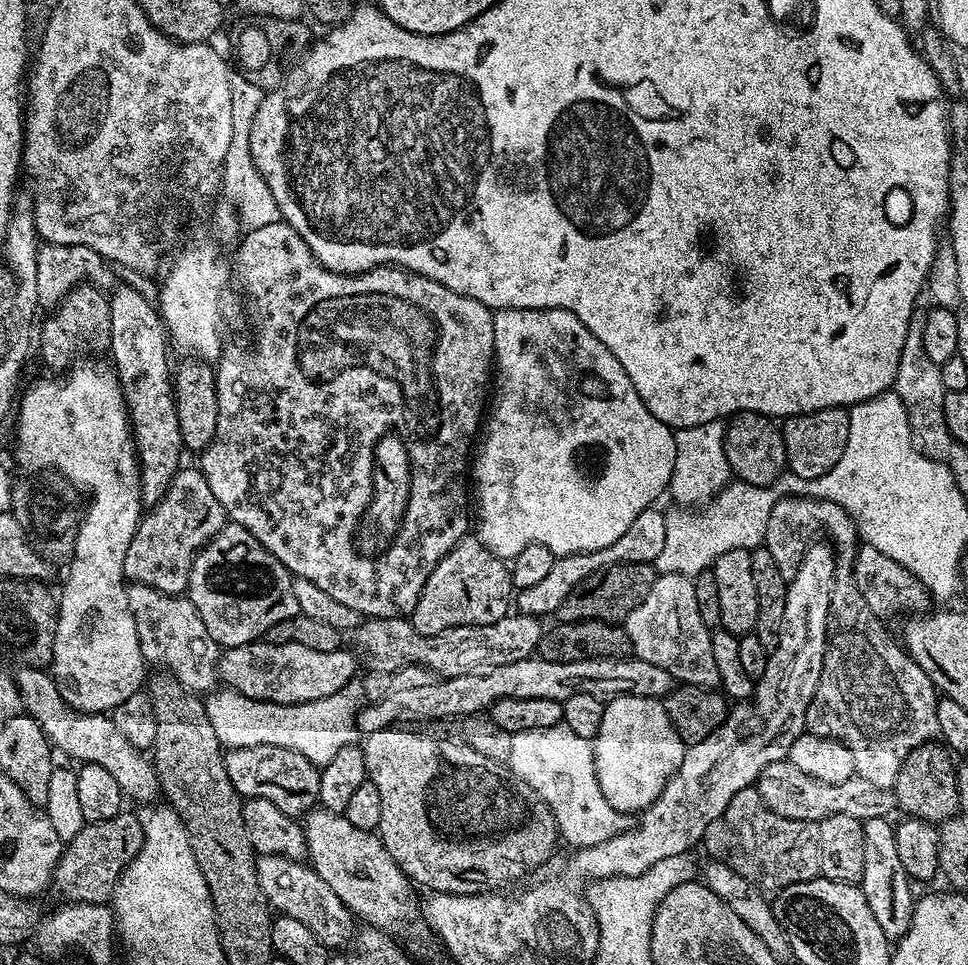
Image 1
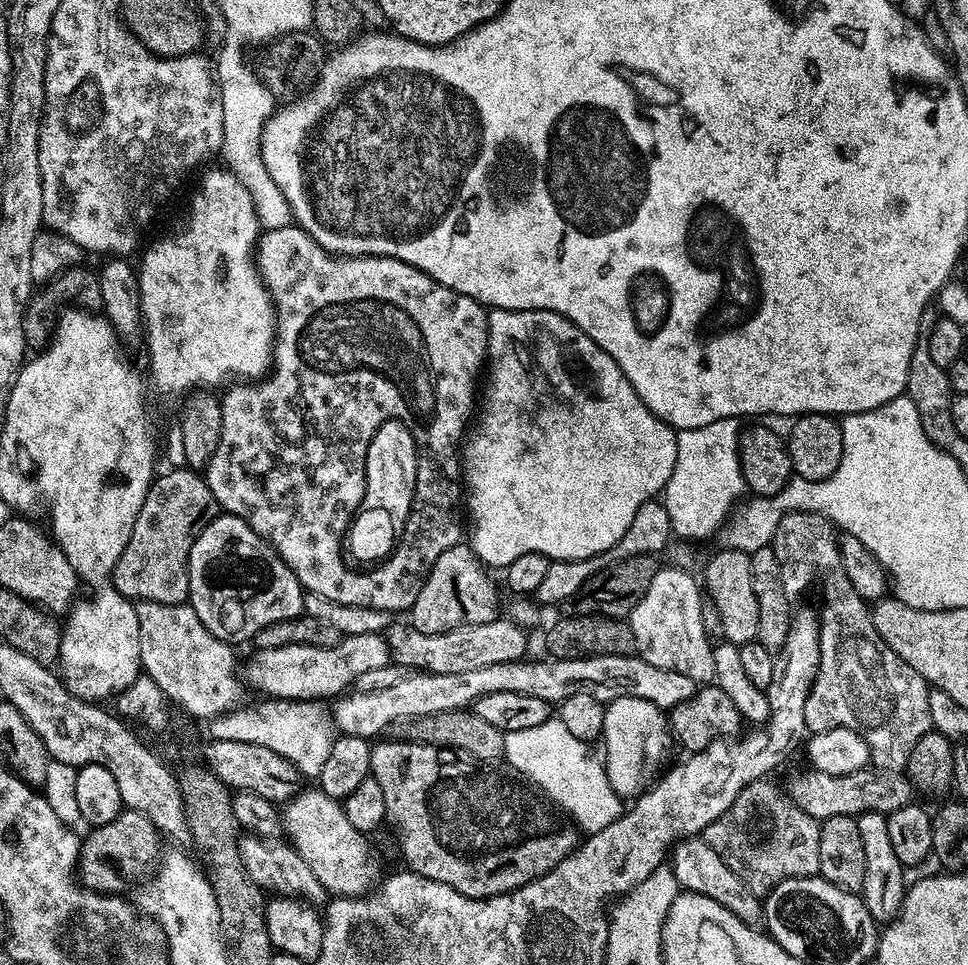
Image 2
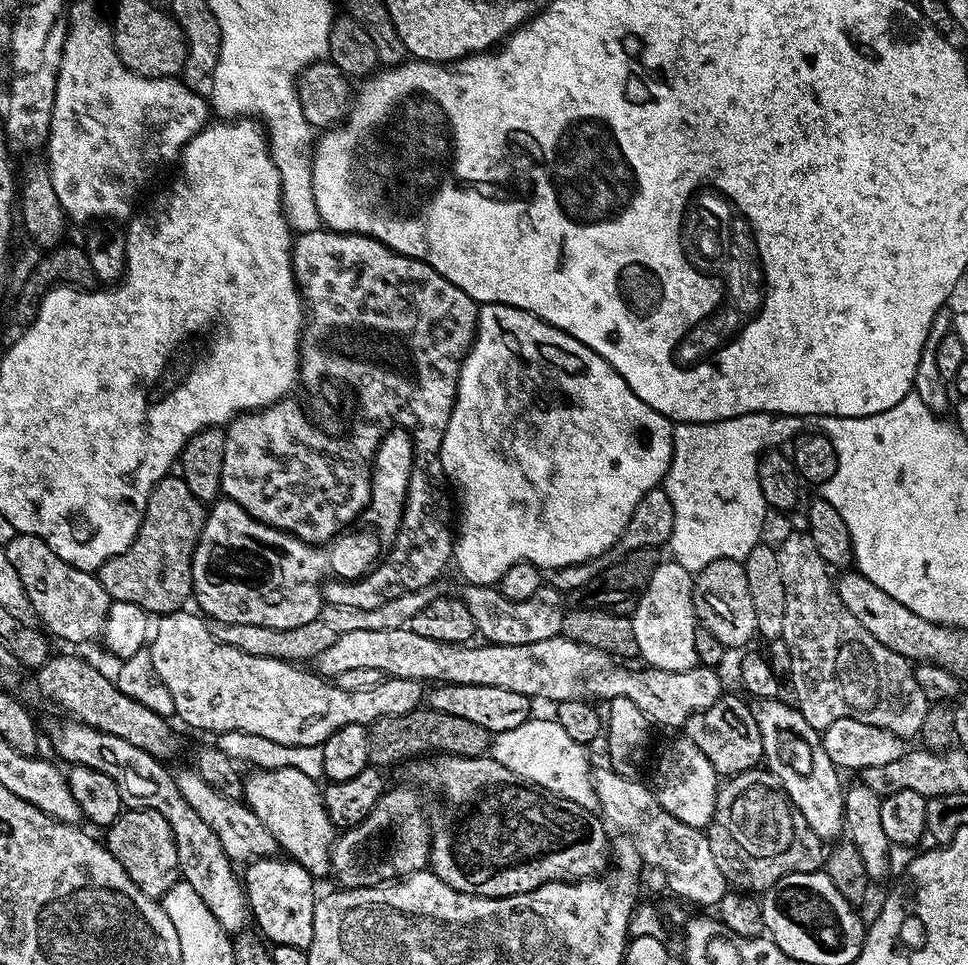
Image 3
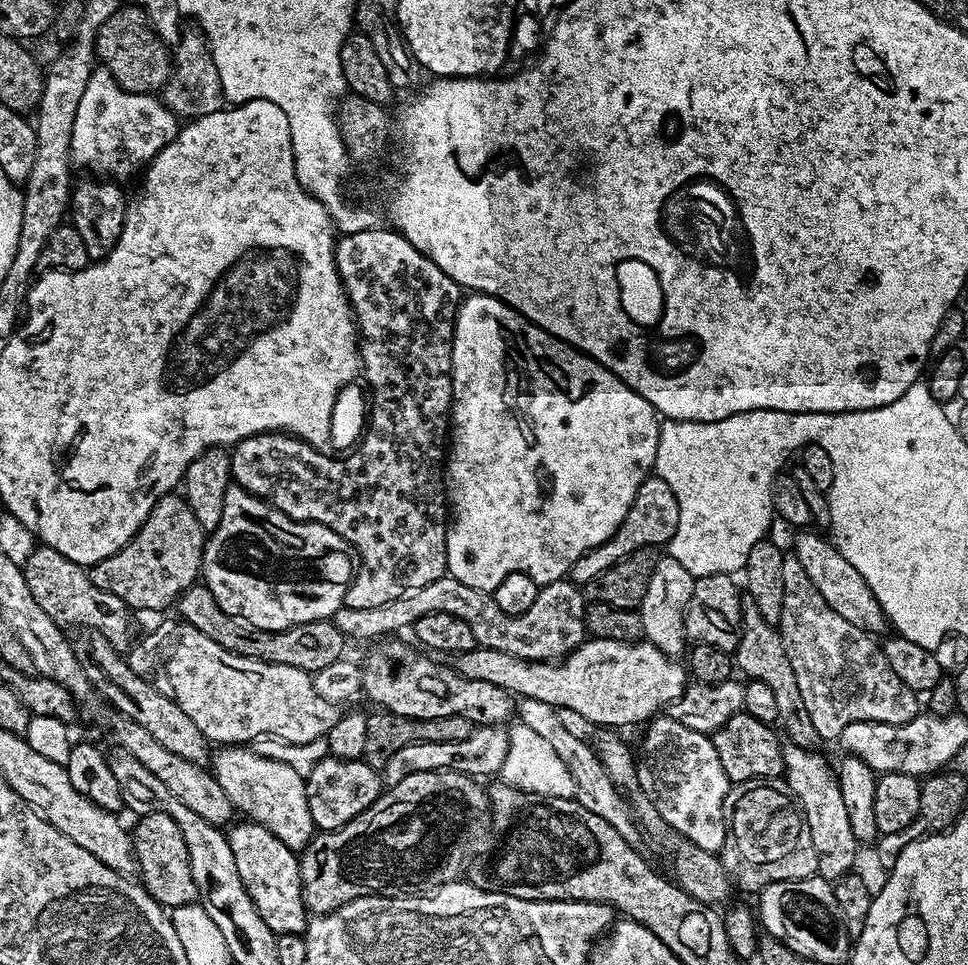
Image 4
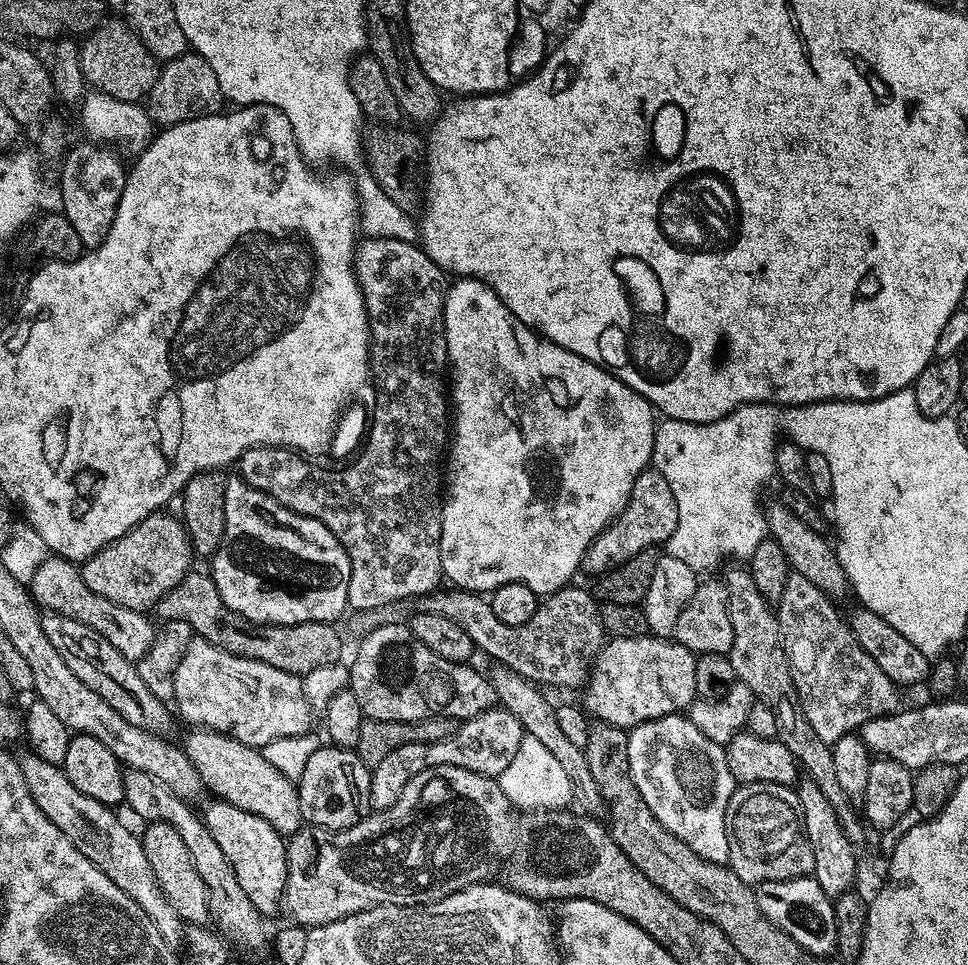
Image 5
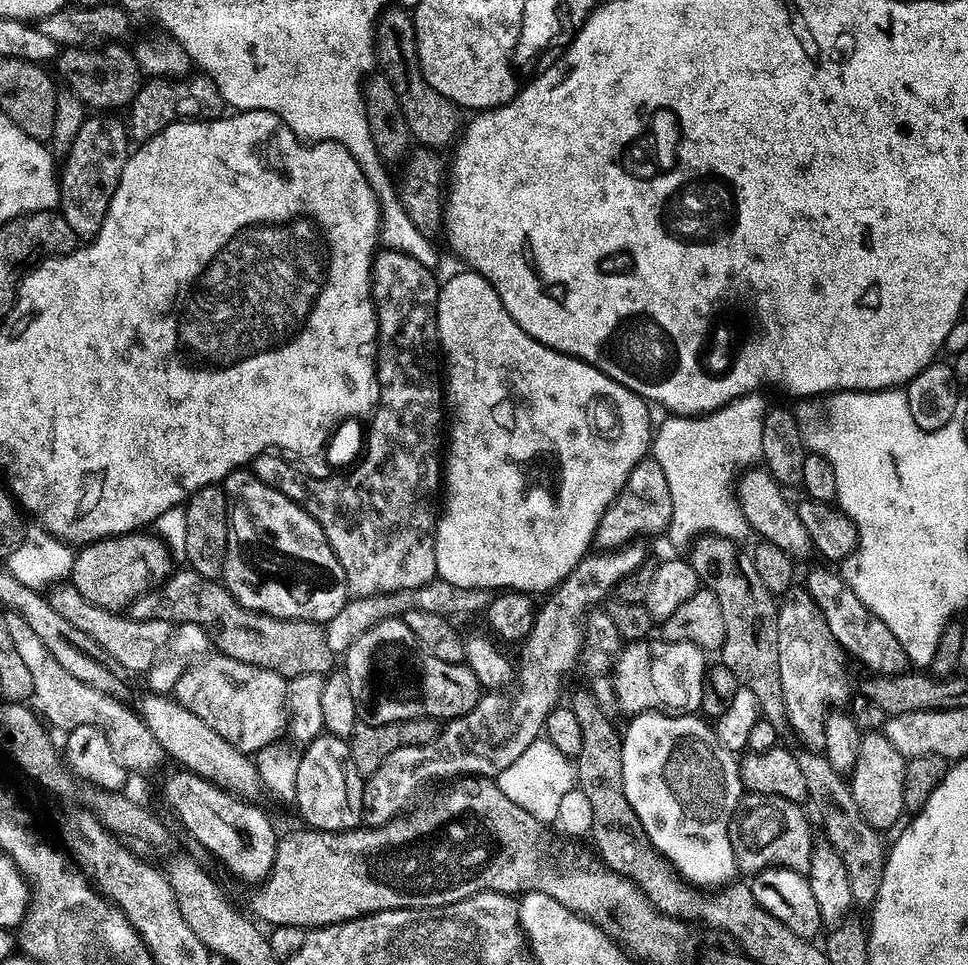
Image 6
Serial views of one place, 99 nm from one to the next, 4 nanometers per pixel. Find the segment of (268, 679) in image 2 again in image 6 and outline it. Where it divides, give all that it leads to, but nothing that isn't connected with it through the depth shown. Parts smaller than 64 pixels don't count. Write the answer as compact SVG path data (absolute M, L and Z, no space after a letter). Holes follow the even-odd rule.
M659 638L627 643L616 662L616 698L627 715L662 711L691 715L700 709L702 686L708 669L707 655L693 643L667 643Z

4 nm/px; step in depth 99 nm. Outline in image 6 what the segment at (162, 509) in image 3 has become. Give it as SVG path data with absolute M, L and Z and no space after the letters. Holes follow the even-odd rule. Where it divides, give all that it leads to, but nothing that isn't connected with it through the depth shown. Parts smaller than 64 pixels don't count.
M137 530L122 536L107 536L104 540L93 540L76 552L72 563L70 582L94 606L102 606L111 612L123 613L142 594L158 584L164 583L173 569L168 549L155 535Z

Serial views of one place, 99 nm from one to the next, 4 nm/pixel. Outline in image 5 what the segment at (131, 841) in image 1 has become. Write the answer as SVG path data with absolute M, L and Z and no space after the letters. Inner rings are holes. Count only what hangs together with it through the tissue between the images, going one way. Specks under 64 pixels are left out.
M159 822L149 823L145 828L148 829L142 832L140 836L142 850L146 850L146 858L150 862L150 870L154 870L154 878L158 878L158 886L162 890L162 894L166 894L170 906L174 906L174 910L180 915L180 919L185 925L207 925L210 920L210 911L206 886L198 874L198 870L194 870L194 861L190 858L190 850L186 850L186 845L182 843L182 837L178 835L178 830L174 830L174 826Z

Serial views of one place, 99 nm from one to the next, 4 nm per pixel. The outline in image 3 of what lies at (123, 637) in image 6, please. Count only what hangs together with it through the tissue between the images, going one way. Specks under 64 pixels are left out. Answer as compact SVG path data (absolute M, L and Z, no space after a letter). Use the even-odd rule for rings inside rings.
M18 534L6 547L10 566L14 566L18 578L22 578L31 611L36 611L35 619L49 637L57 636L68 644L84 644L103 633L110 601L93 573L70 566L70 562L58 558L48 543L37 536Z

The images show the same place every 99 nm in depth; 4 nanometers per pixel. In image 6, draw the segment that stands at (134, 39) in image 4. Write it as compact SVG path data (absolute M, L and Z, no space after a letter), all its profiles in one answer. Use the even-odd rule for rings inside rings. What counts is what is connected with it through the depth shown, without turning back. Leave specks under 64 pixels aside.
M109 44L107 48L64 48L54 61L54 72L61 81L65 80L67 87L82 103L92 110L120 110L123 106L131 105L142 85L142 73L135 55L128 52L120 44Z

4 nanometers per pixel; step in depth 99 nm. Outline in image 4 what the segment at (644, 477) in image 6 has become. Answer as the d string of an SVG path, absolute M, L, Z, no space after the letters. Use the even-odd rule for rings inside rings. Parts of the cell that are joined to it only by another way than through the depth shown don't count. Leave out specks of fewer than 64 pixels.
M650 474L644 479L642 486L638 486L638 494L634 494L632 508L626 514L622 526L618 526L611 540L607 540L602 546L591 548L589 552L582 554L582 558L578 558L578 562L574 562L570 579L577 586L589 584L594 578L598 578L598 574L606 574L610 566L634 554L634 550L667 545L674 538L674 530L678 530L678 498L674 498L674 490L670 490L670 486L666 486L660 476Z

